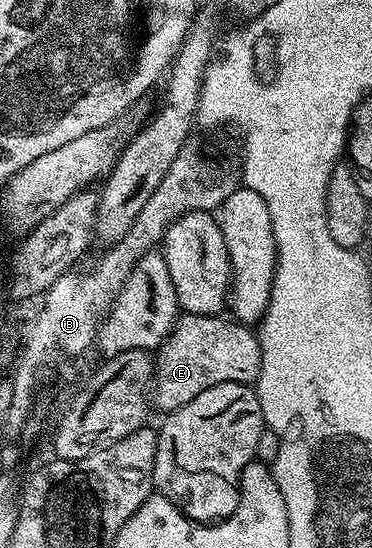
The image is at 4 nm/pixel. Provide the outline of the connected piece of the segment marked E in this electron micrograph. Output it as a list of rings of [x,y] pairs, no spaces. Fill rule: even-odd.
[[[179,315],[169,338],[156,350],[152,404],[162,414],[175,412],[180,406],[192,402],[196,394],[220,386],[220,382],[253,385],[257,381],[262,371],[262,351],[257,335],[251,329],[249,332],[245,323],[222,319],[221,315]]]

